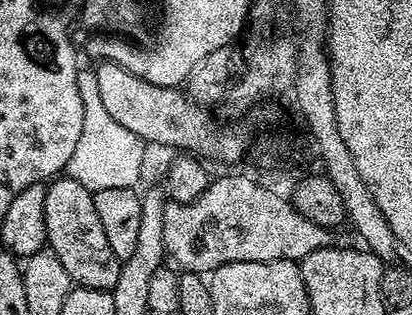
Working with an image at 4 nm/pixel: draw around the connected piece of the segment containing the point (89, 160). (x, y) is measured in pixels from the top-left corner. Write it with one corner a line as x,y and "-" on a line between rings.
82,68
78,71
78,87
80,88
80,100
84,100
84,128
80,131
80,140
72,152
72,160
68,160
65,173
70,176
87,176
86,174
106,174
104,179
107,186
129,186
135,185
134,181
141,176
142,161
146,158
147,143
143,142
136,132
128,132
121,124
109,114
100,96
96,85
96,76
93,69

